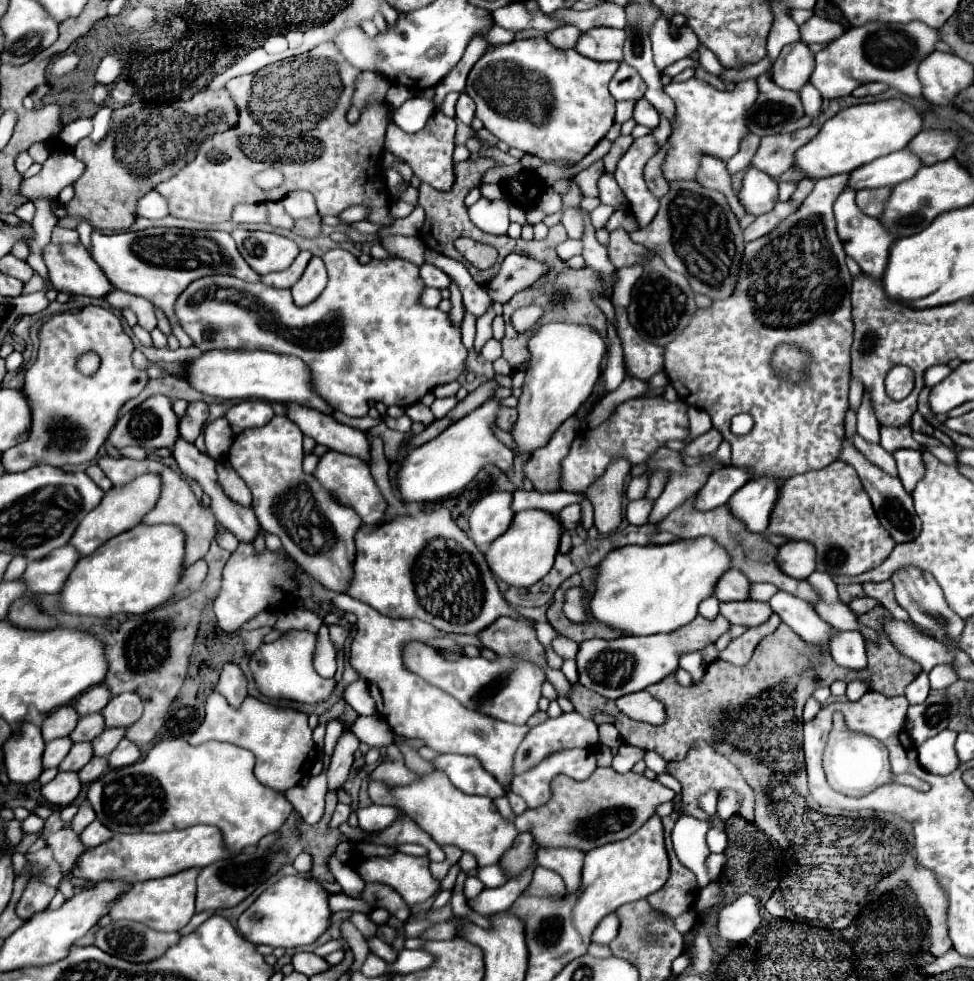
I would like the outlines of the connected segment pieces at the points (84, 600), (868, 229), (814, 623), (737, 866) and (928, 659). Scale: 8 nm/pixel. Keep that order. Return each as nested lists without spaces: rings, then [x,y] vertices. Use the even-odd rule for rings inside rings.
[[[136,525],[78,561],[62,589],[62,609],[74,615],[142,615],[170,601],[184,571],[186,537],[178,525]]]
[[[846,189],[840,193],[840,197],[836,199],[834,203],[834,215],[836,215],[836,229],[838,229],[838,235],[840,235],[840,241],[844,245],[844,251],[846,255],[854,257],[856,263],[860,265],[860,269],[878,279],[882,277],[886,265],[888,265],[888,249],[894,245],[894,241],[898,239],[896,233],[888,233],[888,229],[884,229],[884,225],[880,225],[880,219],[874,219],[874,217],[868,217],[864,215],[858,207],[856,207],[856,201],[854,201],[854,195],[856,191],[854,189]]]
[[[778,591],[768,603],[772,611],[780,615],[782,623],[786,623],[792,631],[796,631],[806,643],[814,647],[828,647],[830,625],[820,619],[820,615],[814,611],[812,605],[784,591]]]
[[[732,815],[726,821],[726,833],[728,833],[728,847],[726,847],[726,867],[722,871],[722,877],[718,879],[722,891],[726,897],[740,897],[740,895],[752,895],[758,901],[768,901],[768,897],[774,893],[774,889],[780,885],[782,877],[786,875],[788,859],[780,845],[766,837],[764,831],[760,831],[756,825],[746,821],[742,815]]]
[[[884,619],[882,629],[902,655],[920,663],[924,671],[946,661],[946,647],[922,633],[912,621]]]

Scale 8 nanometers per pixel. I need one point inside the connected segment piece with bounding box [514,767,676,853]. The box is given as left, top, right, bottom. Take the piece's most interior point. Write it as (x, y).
(608, 806)

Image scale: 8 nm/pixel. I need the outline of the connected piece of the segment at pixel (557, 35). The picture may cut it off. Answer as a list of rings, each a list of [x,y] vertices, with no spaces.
[[[564,25],[560,29],[554,29],[548,33],[548,41],[560,49],[574,49],[576,41],[580,39],[582,31],[574,25]]]

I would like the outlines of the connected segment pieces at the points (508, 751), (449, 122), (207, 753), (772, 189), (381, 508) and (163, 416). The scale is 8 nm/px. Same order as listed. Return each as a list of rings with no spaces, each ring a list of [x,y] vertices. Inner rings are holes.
[[[306,573],[306,579],[314,587],[314,593],[336,605],[338,609],[352,611],[358,617],[358,633],[350,647],[350,665],[358,671],[358,675],[368,683],[368,691],[376,701],[376,711],[384,715],[388,725],[396,735],[410,737],[410,739],[424,739],[426,747],[432,747],[440,753],[460,753],[460,755],[474,755],[480,759],[482,767],[492,773],[500,785],[508,785],[512,779],[512,757],[528,733],[526,725],[512,725],[488,717],[484,713],[476,713],[460,705],[452,695],[440,691],[438,687],[422,681],[418,675],[410,673],[404,667],[402,655],[404,647],[410,641],[430,643],[430,639],[444,637],[444,631],[428,625],[420,619],[388,619],[376,609],[368,607],[362,601],[352,599],[350,595],[340,595],[324,589]],[[380,697],[380,703],[378,703]]]
[[[434,111],[434,115],[428,119],[426,127],[414,135],[404,133],[394,123],[390,123],[388,131],[386,131],[386,149],[390,153],[398,155],[404,163],[408,163],[420,181],[430,183],[438,191],[448,191],[454,185],[454,171],[452,171],[452,165],[454,165],[452,163],[454,133],[456,133],[454,119],[446,117],[442,111]]]
[[[180,737],[168,738],[158,741],[150,749],[150,753],[138,763],[120,769],[110,769],[108,773],[104,773],[100,779],[88,785],[86,799],[96,811],[100,823],[112,831],[160,833],[172,829],[186,829],[198,823],[216,825],[224,835],[226,847],[238,853],[248,845],[256,845],[264,835],[276,833],[292,811],[290,801],[282,793],[260,785],[252,771],[254,771],[254,757],[248,749],[220,741],[208,741],[198,747],[192,747]]]
[[[748,167],[738,197],[748,213],[764,215],[778,203],[778,181],[756,167]]]
[[[326,451],[320,457],[320,465],[314,471],[316,479],[320,481],[320,485],[344,507],[352,507],[360,519],[368,519],[368,525],[374,525],[380,521],[380,517],[386,511],[386,501],[380,493],[380,489],[374,483],[374,477],[370,475],[370,469],[364,461],[360,461],[358,457],[350,457],[350,455],[342,455],[336,451]]]
[[[152,395],[150,399],[140,403],[138,409],[118,419],[116,427],[110,431],[108,441],[118,449],[128,445],[138,445],[144,447],[146,451],[154,451],[158,447],[172,447],[176,437],[178,437],[178,417],[172,411],[172,401],[166,395]]]

